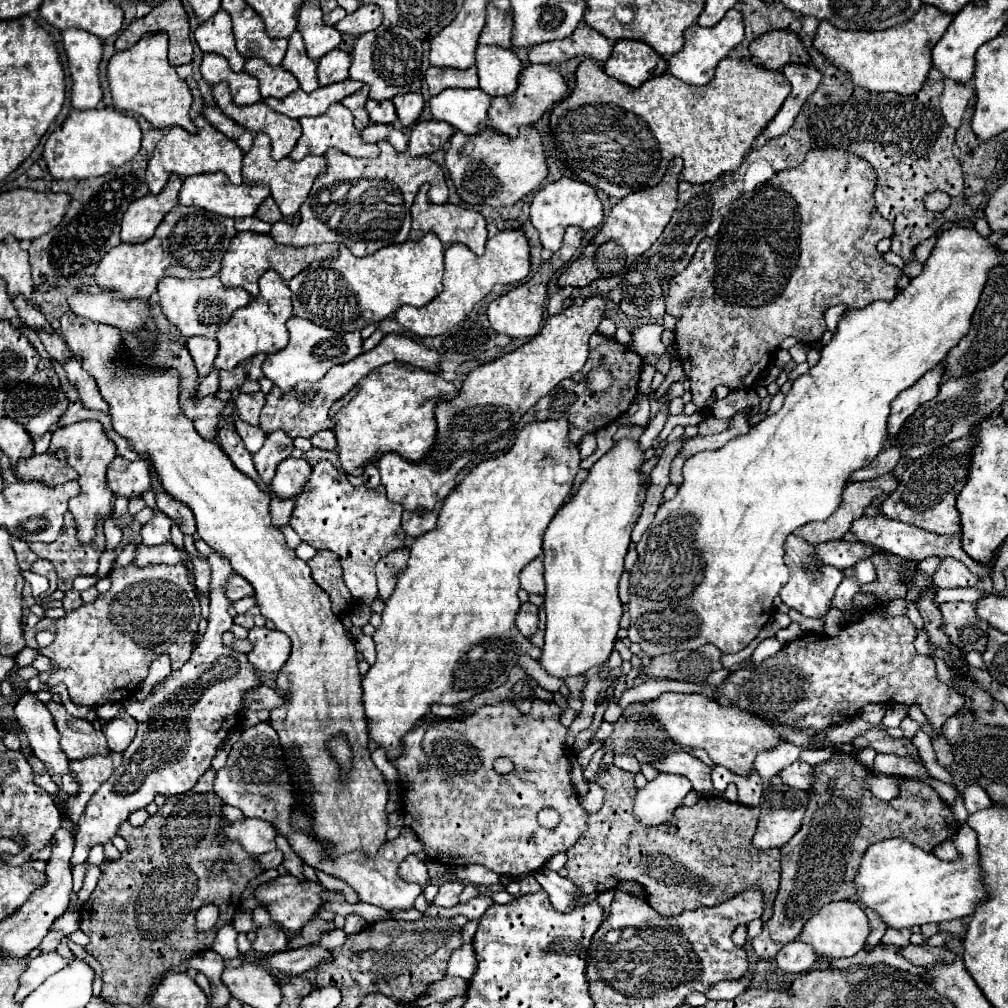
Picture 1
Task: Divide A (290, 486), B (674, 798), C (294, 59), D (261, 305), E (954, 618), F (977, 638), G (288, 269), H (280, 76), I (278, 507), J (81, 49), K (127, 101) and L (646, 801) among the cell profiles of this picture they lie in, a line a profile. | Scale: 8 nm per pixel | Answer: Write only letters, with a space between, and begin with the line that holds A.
A
B L
C
D
E F
G
H
I
J
K

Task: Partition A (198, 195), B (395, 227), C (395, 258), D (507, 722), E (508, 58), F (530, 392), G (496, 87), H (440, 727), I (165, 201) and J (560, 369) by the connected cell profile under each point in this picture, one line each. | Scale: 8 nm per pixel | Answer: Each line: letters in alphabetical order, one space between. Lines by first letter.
A
B
C
D H
E G
F J
I

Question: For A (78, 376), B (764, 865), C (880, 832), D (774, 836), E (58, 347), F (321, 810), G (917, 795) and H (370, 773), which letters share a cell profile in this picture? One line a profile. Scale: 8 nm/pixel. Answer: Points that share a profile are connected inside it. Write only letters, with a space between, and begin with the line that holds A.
A
B
C G
D
E
F H

